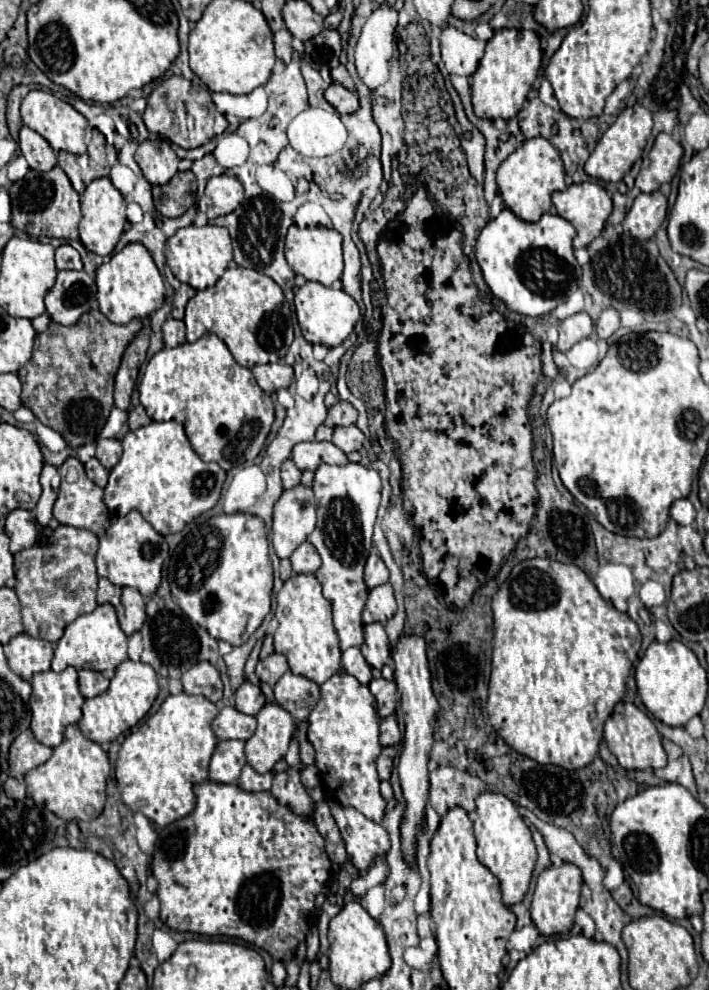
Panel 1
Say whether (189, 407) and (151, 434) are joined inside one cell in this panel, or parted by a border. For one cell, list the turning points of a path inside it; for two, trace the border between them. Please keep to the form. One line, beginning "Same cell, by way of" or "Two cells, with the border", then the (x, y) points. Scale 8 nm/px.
Two cells, with the border (153, 422), (174, 420), (183, 425), (186, 435), (192, 444), (192, 449), (198, 454), (198, 457), (205, 462), (218, 463), (227, 472)

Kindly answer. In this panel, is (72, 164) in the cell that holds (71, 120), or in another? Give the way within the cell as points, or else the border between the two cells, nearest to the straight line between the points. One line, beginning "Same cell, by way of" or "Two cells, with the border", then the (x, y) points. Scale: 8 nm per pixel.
Two cells, with the border (54, 151), (56, 153), (58, 151), (67, 151), (74, 155), (86, 153), (84, 135), (86, 135), (86, 127), (89, 124)

